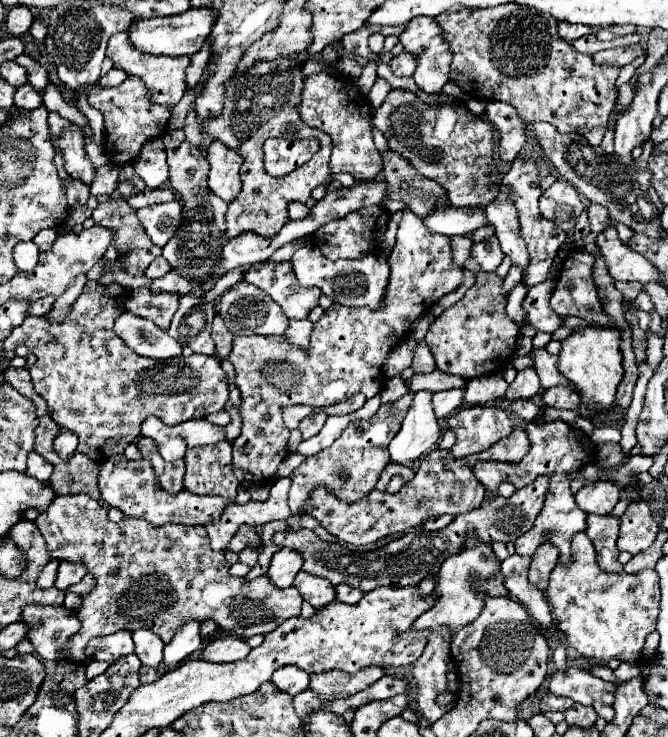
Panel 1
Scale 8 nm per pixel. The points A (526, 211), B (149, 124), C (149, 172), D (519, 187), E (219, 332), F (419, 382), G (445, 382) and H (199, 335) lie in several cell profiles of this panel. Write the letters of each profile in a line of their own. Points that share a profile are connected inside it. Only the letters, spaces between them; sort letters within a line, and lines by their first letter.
A D
B
C
E
F G
H

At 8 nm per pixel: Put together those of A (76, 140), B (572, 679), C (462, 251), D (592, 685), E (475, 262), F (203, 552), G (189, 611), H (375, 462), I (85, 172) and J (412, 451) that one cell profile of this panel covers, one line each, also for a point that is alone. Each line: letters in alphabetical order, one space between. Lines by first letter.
A I
B D
C
E
F G
H
J

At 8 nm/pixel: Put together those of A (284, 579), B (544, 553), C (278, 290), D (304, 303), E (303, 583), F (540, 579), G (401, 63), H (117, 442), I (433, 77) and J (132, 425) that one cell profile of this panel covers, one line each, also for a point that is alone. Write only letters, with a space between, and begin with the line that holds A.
A
B F
C D
E
G
H J
I

